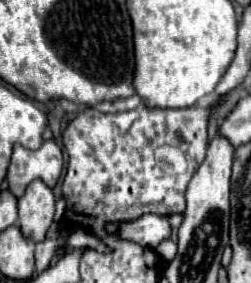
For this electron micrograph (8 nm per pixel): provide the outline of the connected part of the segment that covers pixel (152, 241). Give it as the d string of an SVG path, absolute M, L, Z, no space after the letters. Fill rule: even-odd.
M145 214L133 222L125 222L119 226L109 224L107 230L111 234L119 232L123 238L129 238L141 246L147 246L147 248L157 248L163 240L171 238L169 218L157 216L157 214Z

